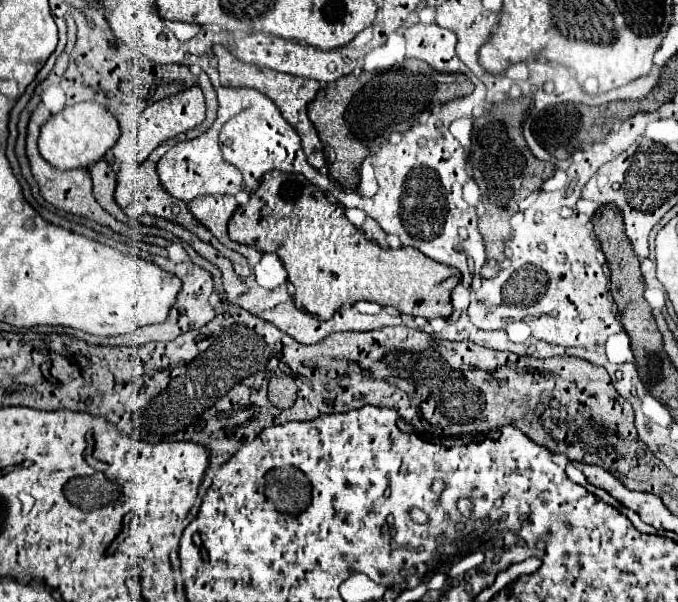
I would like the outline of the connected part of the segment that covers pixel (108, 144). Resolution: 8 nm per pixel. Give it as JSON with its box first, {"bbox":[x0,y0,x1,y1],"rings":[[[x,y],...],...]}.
{"bbox":[39,101,121,169],"rings":[[[83,101],[71,107],[61,109],[51,115],[51,119],[41,127],[39,153],[57,169],[77,169],[89,167],[91,161],[99,161],[119,139],[121,129],[113,113],[95,101]]]}

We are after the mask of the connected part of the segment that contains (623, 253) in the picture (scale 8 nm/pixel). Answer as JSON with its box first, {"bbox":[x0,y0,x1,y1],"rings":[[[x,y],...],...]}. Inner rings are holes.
{"bbox":[591,203,653,315],"rings":[[[613,203],[603,205],[595,211],[591,223],[593,223],[597,239],[601,243],[601,249],[607,257],[607,265],[611,269],[611,279],[609,279],[611,281],[611,293],[613,293],[613,299],[619,307],[619,313],[621,315],[653,315],[649,303],[643,297],[645,283],[643,283],[643,275],[641,275],[641,261],[633,253],[633,247],[629,245],[629,239],[625,235],[625,227],[623,227],[621,211]]]}

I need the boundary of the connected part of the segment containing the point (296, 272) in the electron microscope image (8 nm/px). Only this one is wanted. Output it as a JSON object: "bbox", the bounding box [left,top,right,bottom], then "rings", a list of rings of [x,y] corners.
{"bbox":[229,173,461,319],"rings":[[[265,173],[259,189],[233,213],[229,237],[259,251],[275,253],[295,285],[295,305],[319,319],[329,319],[339,307],[357,301],[391,305],[413,317],[447,319],[453,311],[451,293],[461,281],[457,269],[437,263],[413,247],[385,249],[365,239],[339,203],[331,203],[323,191],[295,173]]]}

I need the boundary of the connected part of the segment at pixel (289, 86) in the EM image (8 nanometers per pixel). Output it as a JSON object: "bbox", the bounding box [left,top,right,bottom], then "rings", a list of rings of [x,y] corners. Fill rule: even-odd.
{"bbox":[213,45,325,169],"rings":[[[213,45],[213,53],[219,61],[219,79],[221,85],[231,85],[231,87],[251,87],[261,91],[263,95],[267,95],[281,111],[283,119],[299,133],[301,137],[301,145],[303,151],[307,155],[307,161],[311,167],[321,169],[325,165],[325,157],[323,157],[323,145],[317,137],[317,131],[313,127],[313,123],[307,117],[307,103],[315,99],[317,91],[319,91],[319,81],[315,79],[305,79],[305,77],[295,77],[295,75],[285,75],[285,73],[277,73],[273,69],[265,69],[265,67],[257,67],[257,65],[249,65],[249,63],[241,63],[239,59],[235,59],[223,45]]]}

